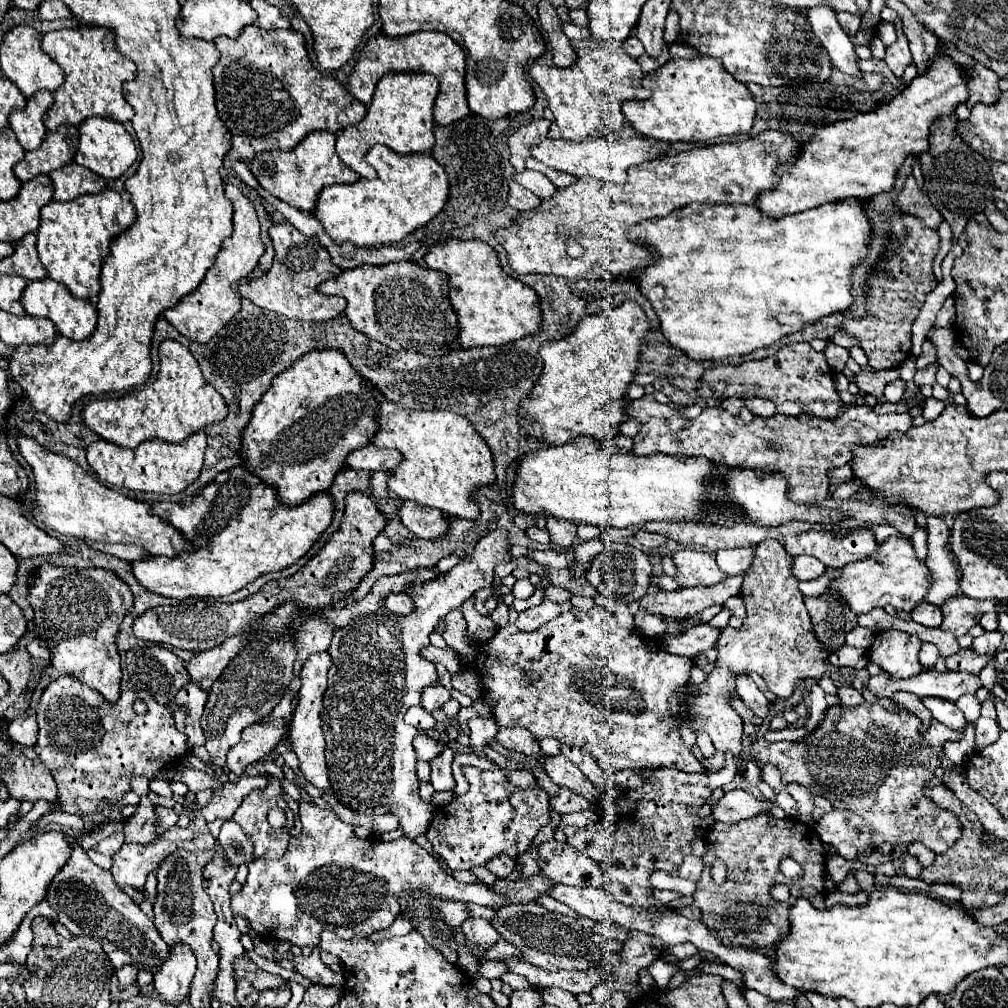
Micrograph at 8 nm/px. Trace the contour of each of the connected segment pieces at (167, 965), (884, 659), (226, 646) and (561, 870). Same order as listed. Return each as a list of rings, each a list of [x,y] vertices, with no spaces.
[[[178,944],[170,952],[170,958],[168,962],[164,962],[162,970],[154,976],[154,990],[164,1002],[178,1006],[188,998],[194,972],[196,958],[192,950],[186,944]]]
[[[886,630],[878,634],[878,646],[870,646],[868,660],[896,678],[910,678],[926,668],[918,662],[922,642],[916,636],[898,630]]]
[[[236,634],[228,640],[224,640],[220,646],[204,650],[194,654],[188,662],[186,662],[186,670],[188,670],[188,680],[200,684],[202,690],[210,690],[212,684],[216,682],[216,678],[222,674],[224,666],[228,666],[228,662],[238,654],[238,650],[244,646],[246,638],[244,634]]]
[[[548,840],[538,846],[540,874],[554,884],[568,886],[604,886],[606,878],[596,862],[576,852],[570,844]]]

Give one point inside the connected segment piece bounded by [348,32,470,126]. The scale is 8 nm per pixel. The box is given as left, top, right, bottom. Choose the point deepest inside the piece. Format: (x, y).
(436, 53)

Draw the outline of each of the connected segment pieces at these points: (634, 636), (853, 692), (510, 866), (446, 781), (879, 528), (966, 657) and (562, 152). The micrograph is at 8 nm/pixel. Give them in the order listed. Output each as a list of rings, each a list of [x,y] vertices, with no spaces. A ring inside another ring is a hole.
[[[594,606],[592,610],[580,610],[580,608],[572,608],[564,614],[560,614],[558,618],[550,620],[548,624],[544,624],[540,630],[536,632],[522,632],[516,628],[516,619],[518,612],[509,608],[509,620],[506,626],[498,628],[496,634],[478,644],[478,656],[474,662],[466,664],[460,656],[460,664],[462,664],[462,670],[474,670],[476,674],[480,674],[480,684],[482,684],[482,694],[484,698],[488,698],[492,702],[492,712],[494,712],[494,718],[498,722],[498,726],[524,726],[526,730],[530,730],[536,738],[556,738],[560,740],[562,744],[568,744],[568,746],[578,746],[580,750],[586,750],[590,756],[594,756],[594,760],[600,764],[600,768],[608,774],[614,774],[618,770],[626,770],[626,768],[632,768],[632,770],[640,770],[640,768],[660,768],[660,766],[674,766],[682,772],[704,772],[702,764],[696,760],[696,756],[692,756],[692,752],[682,744],[682,738],[680,738],[680,732],[674,724],[674,718],[670,716],[668,712],[668,698],[672,696],[672,692],[680,686],[684,686],[690,678],[690,668],[694,666],[694,660],[688,658],[688,656],[676,656],[676,654],[670,654],[666,652],[658,642],[654,640],[648,640],[644,636],[640,636],[638,632],[634,630],[628,630],[628,628],[622,628],[618,622],[616,622],[616,616],[612,612],[606,612],[604,608],[600,606]],[[524,674],[540,674],[538,680],[526,680]]]
[[[848,684],[840,686],[840,688],[838,688],[837,695],[844,706],[858,706],[858,704],[864,704],[862,694],[860,694],[854,686],[848,686]]]
[[[500,854],[500,856],[492,858],[492,860],[486,864],[486,868],[488,868],[494,876],[498,876],[498,878],[510,876],[512,870],[514,870],[514,866],[516,866],[516,860],[514,860],[514,858],[508,858],[506,854]]]
[[[444,748],[436,758],[430,760],[430,766],[432,766],[432,774],[430,774],[430,782],[434,786],[434,790],[452,790],[454,788],[454,776],[452,776],[452,770],[450,770],[450,764],[452,764],[452,758],[454,758],[454,752],[450,748]]]
[[[874,525],[870,527],[870,530],[872,530],[878,544],[890,536],[896,536],[898,534],[898,530],[890,525]]]
[[[966,648],[966,650],[960,650],[958,654],[954,654],[952,658],[946,660],[946,668],[948,670],[962,670],[962,672],[974,672],[974,674],[980,674],[982,668],[992,660],[994,656],[990,654],[976,654],[974,650]]]
[[[598,136],[598,138],[586,138],[584,142],[568,142],[568,140],[552,140],[546,138],[542,144],[532,148],[532,156],[540,162],[544,162],[546,166],[560,170],[560,172],[568,172],[576,178],[580,176],[594,176],[598,180],[604,182],[612,182],[612,184],[624,184],[628,180],[628,168],[634,164],[642,164],[646,160],[658,158],[662,152],[666,152],[668,146],[660,144],[660,142],[650,142],[644,138],[616,138],[616,136]]]

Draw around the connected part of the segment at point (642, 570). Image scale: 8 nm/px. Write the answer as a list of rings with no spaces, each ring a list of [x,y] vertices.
[[[624,546],[622,550],[604,550],[604,552],[600,552],[592,560],[592,566],[586,574],[586,580],[590,582],[590,586],[596,588],[596,592],[600,596],[618,598],[618,600],[630,604],[630,602],[640,600],[642,596],[646,596],[648,586],[650,586],[650,576],[652,576],[652,566],[650,566],[648,554],[640,548]]]

